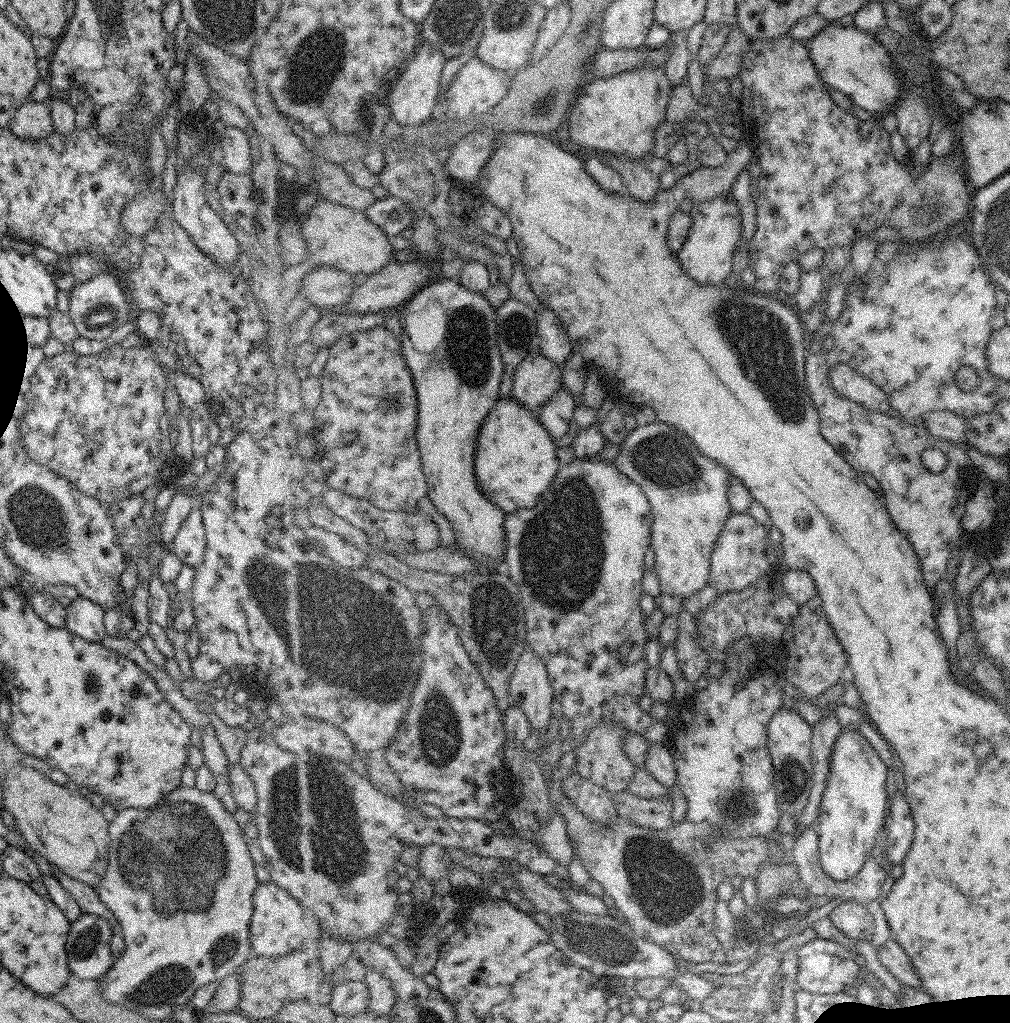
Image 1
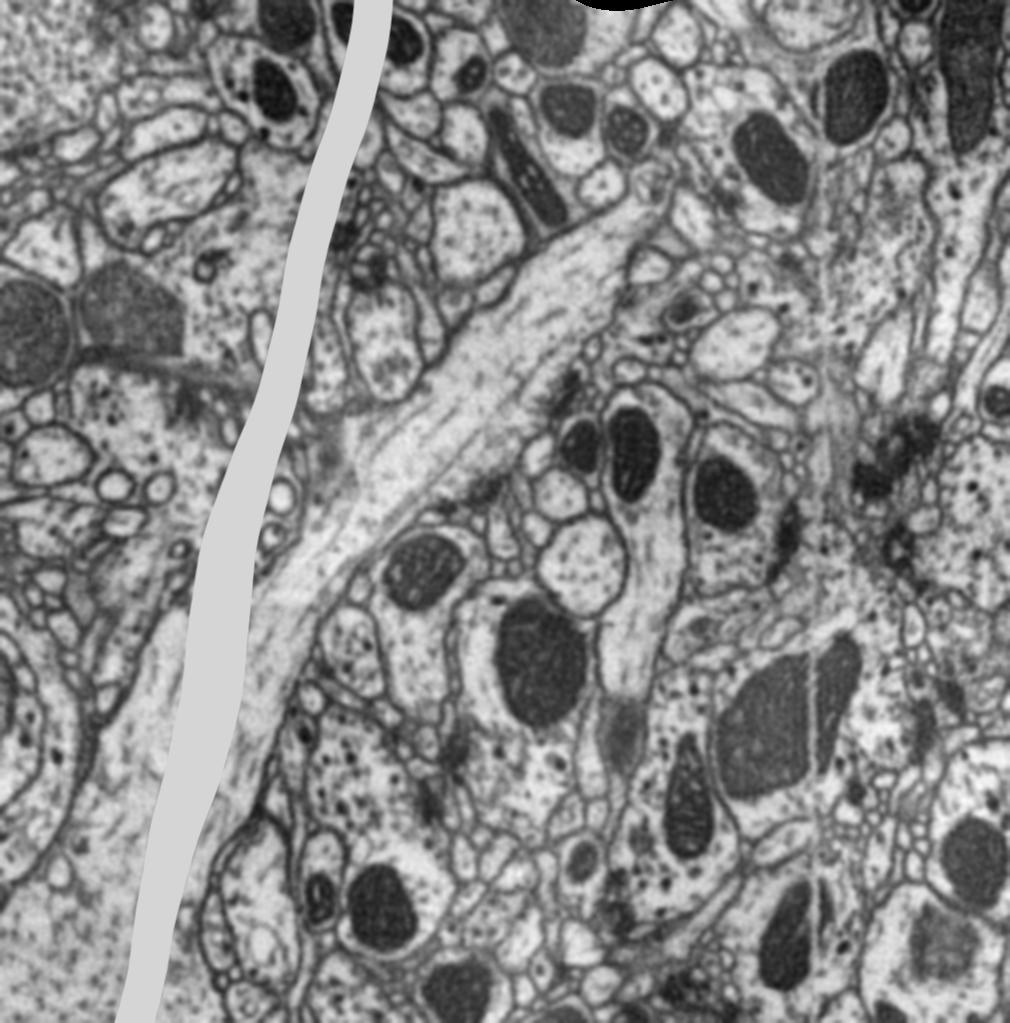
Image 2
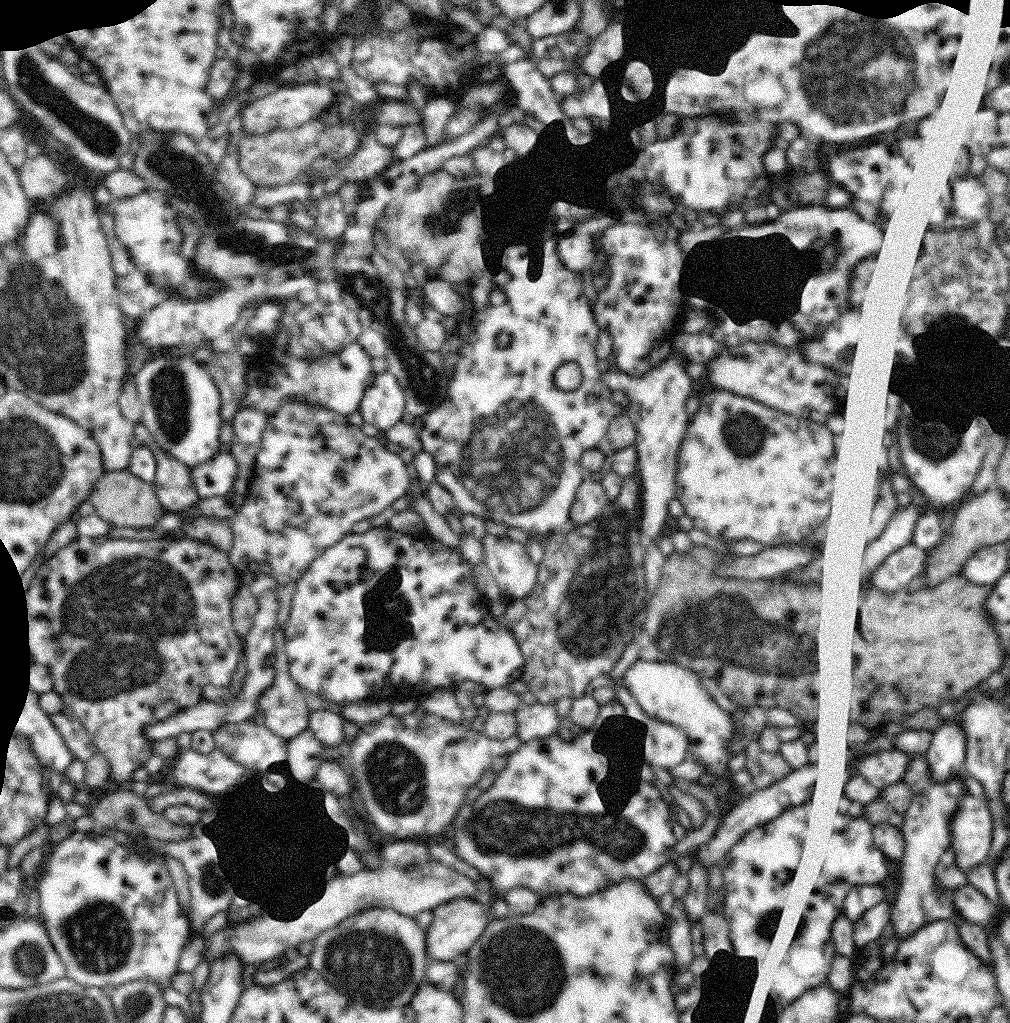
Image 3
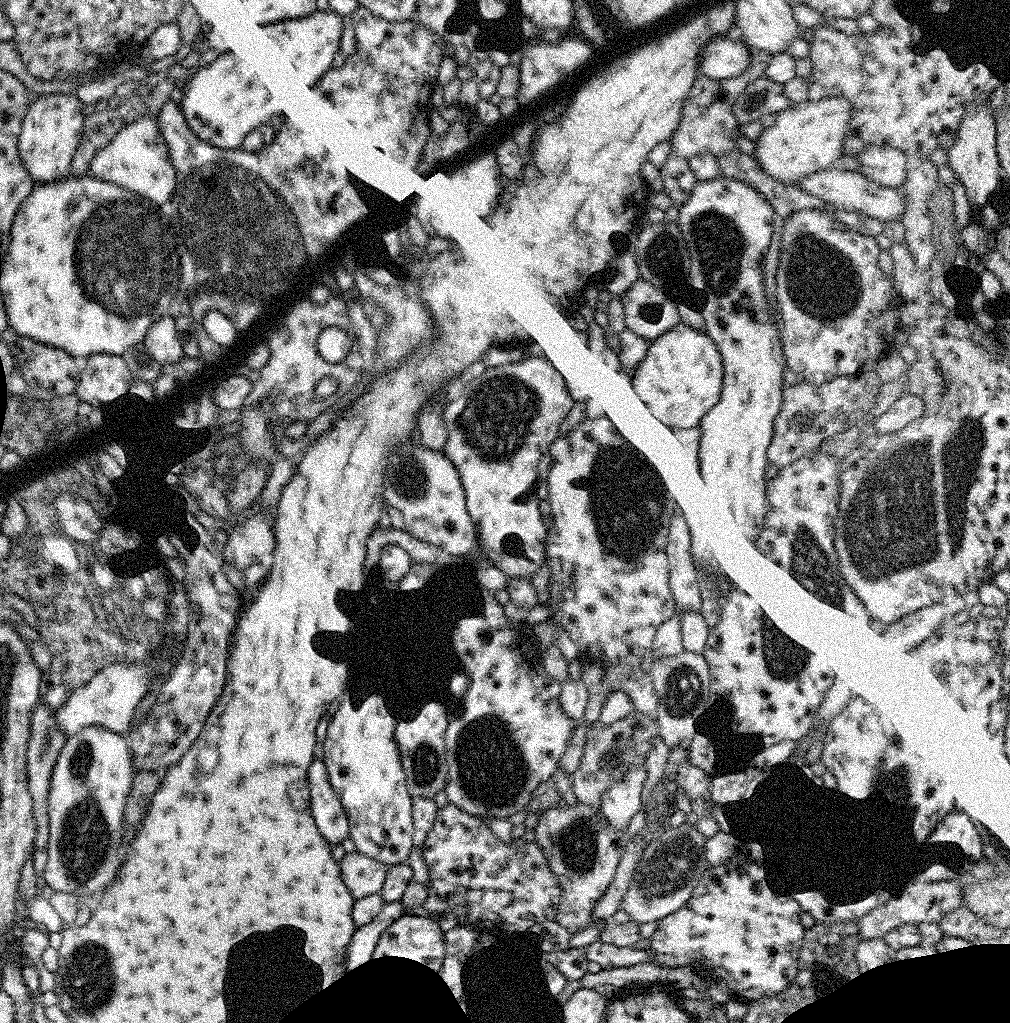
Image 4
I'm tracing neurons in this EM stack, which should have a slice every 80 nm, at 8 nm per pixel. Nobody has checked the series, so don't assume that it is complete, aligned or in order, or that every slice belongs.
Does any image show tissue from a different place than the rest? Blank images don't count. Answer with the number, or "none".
3

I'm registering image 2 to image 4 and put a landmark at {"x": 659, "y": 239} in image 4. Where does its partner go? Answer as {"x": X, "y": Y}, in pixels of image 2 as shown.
{"x": 576, "y": 434}

